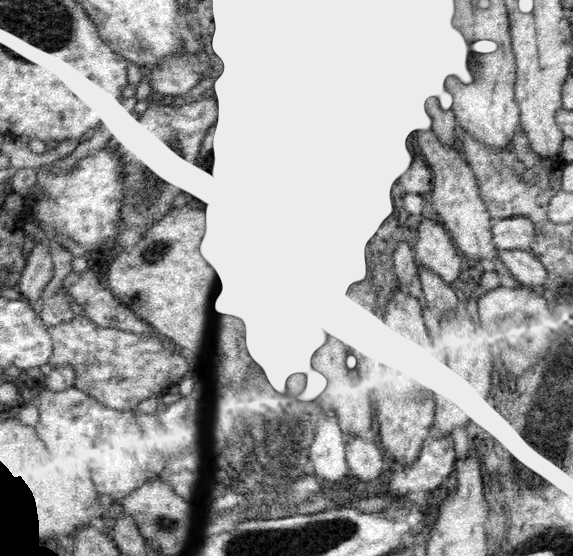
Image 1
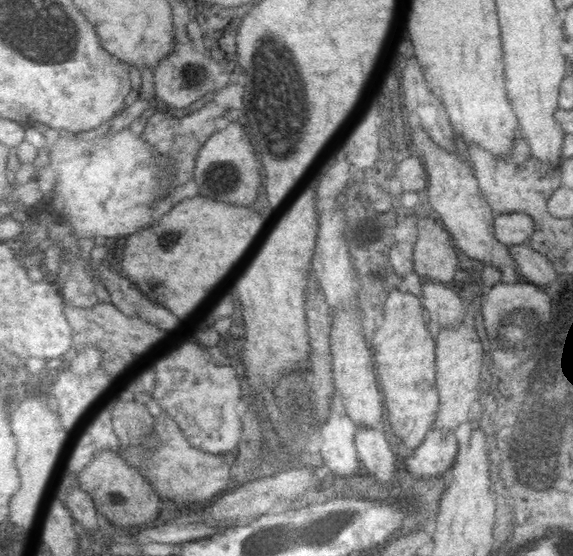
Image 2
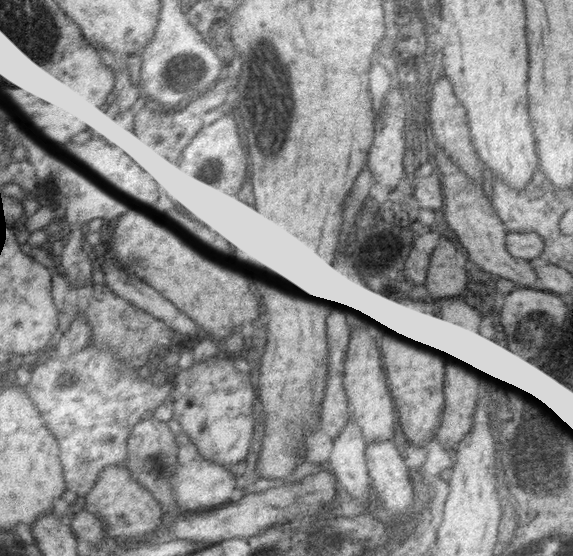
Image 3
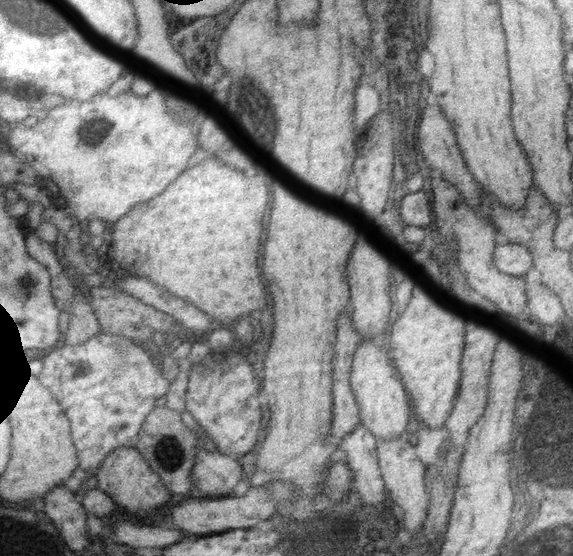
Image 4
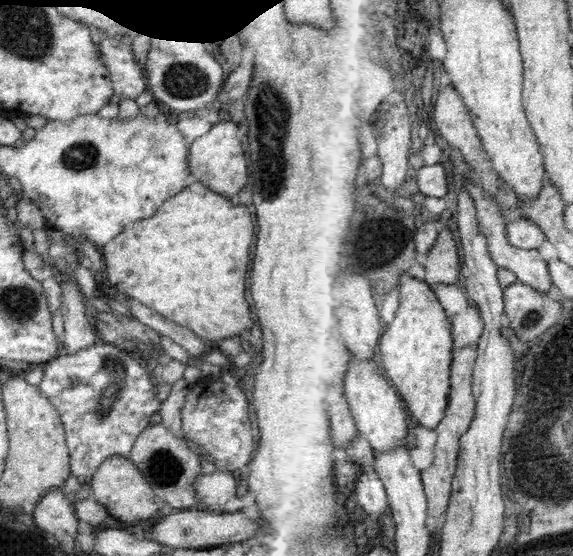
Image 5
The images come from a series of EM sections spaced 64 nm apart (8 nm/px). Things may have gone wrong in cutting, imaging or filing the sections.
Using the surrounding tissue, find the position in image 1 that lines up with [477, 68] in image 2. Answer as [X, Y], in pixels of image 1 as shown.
[486, 73]

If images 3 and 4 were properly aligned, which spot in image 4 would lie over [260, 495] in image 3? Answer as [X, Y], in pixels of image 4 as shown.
[268, 485]

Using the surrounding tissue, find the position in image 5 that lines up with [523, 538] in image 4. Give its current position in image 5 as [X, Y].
[515, 544]

